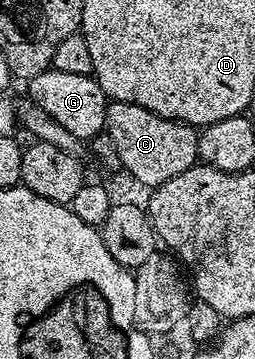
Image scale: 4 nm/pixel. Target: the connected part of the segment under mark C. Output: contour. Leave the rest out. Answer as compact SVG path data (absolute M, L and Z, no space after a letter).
M107 101L106 128L104 131L112 136L112 144L116 144L116 152L120 155L120 167L127 170L142 186L153 188L172 180L172 176L180 176L180 172L188 172L199 161L199 131L186 122L173 122L171 118L162 118L156 112L148 112L148 108L140 108L127 102Z

